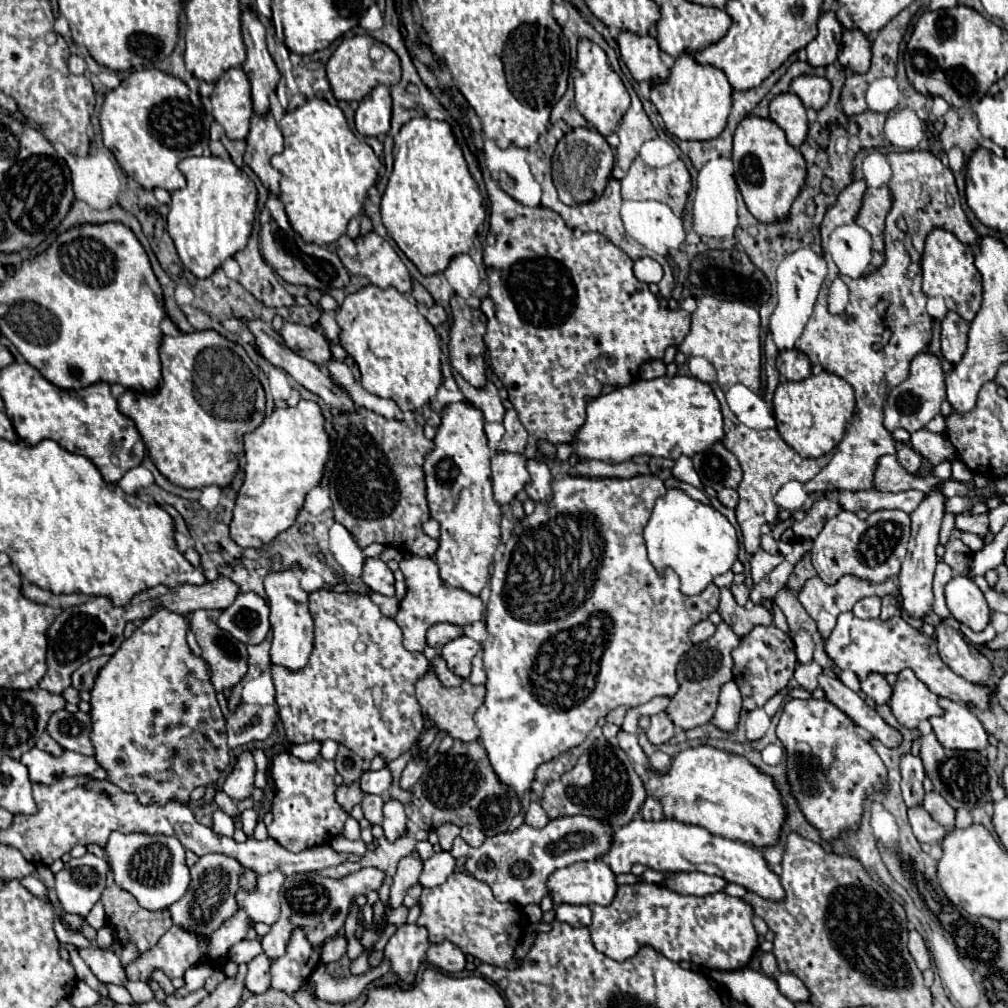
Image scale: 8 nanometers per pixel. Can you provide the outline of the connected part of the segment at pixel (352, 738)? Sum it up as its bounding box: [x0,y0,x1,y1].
[270,589,430,761]

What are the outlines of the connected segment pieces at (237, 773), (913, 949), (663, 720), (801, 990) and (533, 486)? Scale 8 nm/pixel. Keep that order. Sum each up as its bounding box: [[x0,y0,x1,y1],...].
[[222,751,256,801],[908,929,930,971],[646,711,676,745],[776,973,808,1001],[524,459,552,501]]

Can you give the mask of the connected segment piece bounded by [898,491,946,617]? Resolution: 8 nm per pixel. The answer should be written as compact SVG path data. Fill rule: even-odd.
M940 491L926 493L924 501L910 513L912 519L912 535L908 543L908 553L902 563L898 581L900 581L900 593L902 593L902 607L912 617L924 617L932 609L932 577L934 567L938 563L936 547L938 547L938 533L944 517L944 495Z

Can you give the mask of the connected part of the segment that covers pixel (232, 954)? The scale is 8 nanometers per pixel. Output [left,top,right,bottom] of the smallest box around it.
[228,939,262,963]

